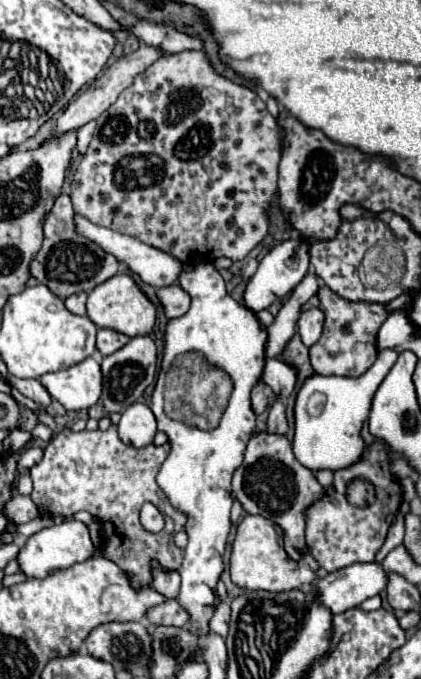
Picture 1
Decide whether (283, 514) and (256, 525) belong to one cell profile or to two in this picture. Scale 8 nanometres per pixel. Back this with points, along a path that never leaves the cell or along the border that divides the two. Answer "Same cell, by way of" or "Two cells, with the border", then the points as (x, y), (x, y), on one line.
Two cells, with the border (245, 514), (261, 515), (278, 524), (284, 532), (286, 551), (295, 560), (300, 560), (302, 551), (306, 551)

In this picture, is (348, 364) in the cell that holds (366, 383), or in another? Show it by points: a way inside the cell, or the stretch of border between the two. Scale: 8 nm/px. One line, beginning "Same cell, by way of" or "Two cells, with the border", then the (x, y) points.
Two cells, with the border (316, 373), (320, 374), (321, 376), (361, 376), (361, 374), (364, 374), (375, 363), (375, 360), (377, 359), (378, 349)

